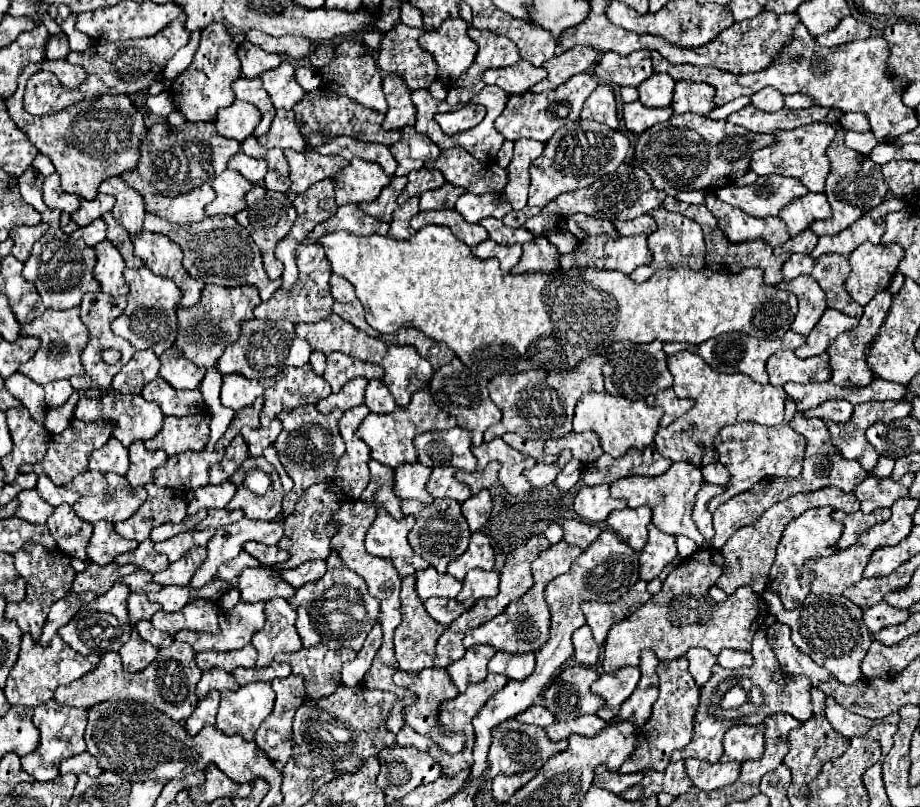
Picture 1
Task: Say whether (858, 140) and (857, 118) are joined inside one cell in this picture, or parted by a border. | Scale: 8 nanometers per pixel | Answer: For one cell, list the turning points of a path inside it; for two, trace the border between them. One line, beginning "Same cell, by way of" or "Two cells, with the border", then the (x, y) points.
Two cells, with the border (843, 114), (841, 120), (842, 125), (844, 125), (844, 127), (847, 127), (849, 130), (870, 130)

